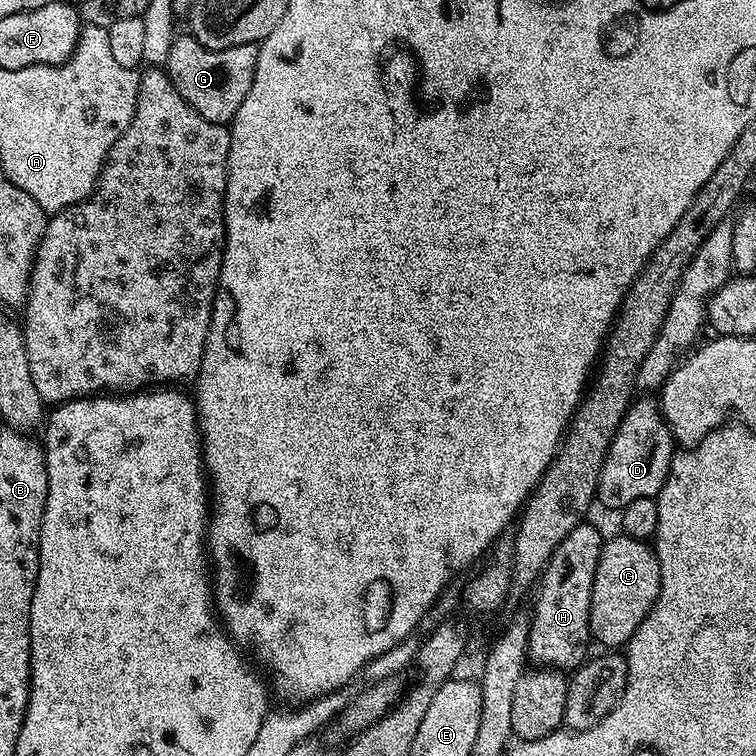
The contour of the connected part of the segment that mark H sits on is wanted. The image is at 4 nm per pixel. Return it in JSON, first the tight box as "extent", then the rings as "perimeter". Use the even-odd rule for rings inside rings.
{"extent":[527,522,605,670],"perimeter":[[[585,522],[574,526],[574,530],[570,530],[570,534],[566,534],[566,538],[562,538],[554,550],[550,562],[540,575],[535,589],[536,605],[530,611],[528,621],[530,638],[527,659],[533,665],[575,670],[589,655],[588,615],[594,590],[594,574],[598,570],[598,558],[604,549],[605,539],[605,533],[600,533],[591,522]]]}

